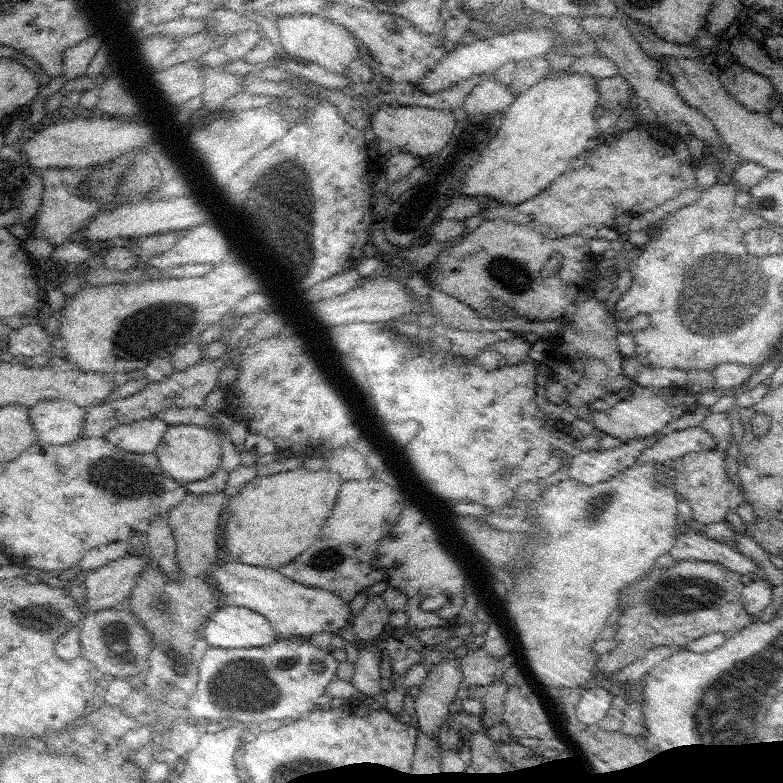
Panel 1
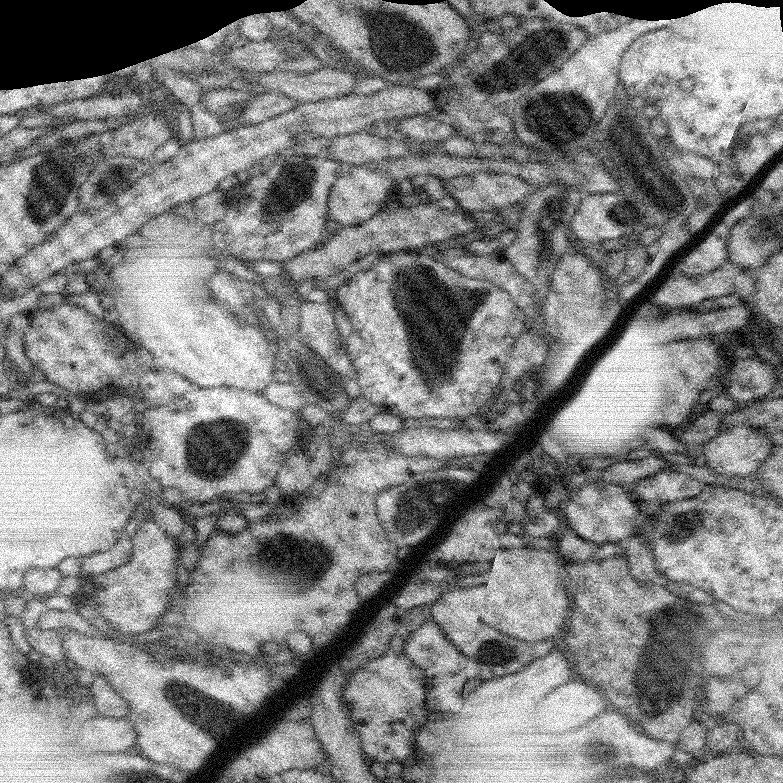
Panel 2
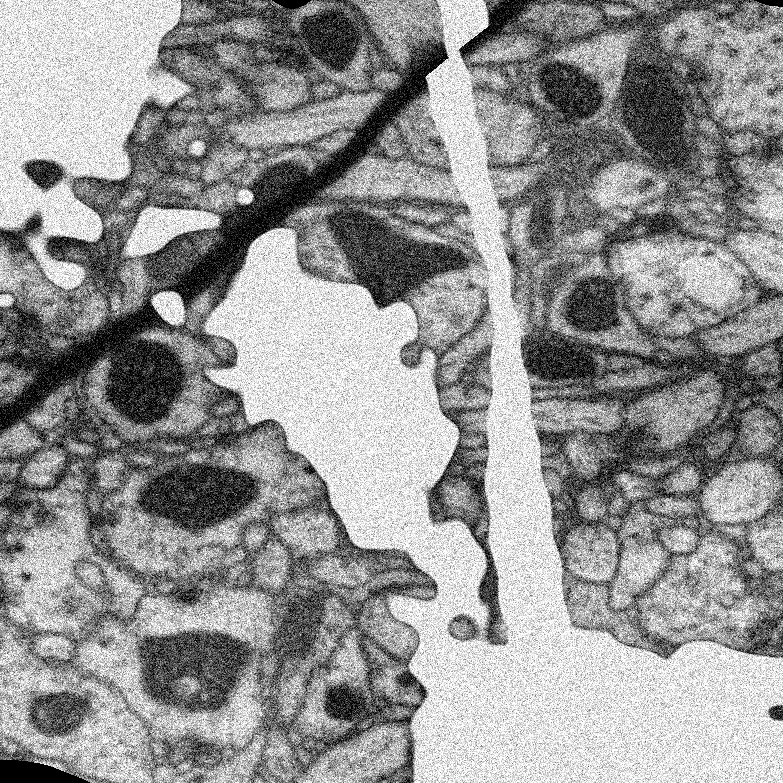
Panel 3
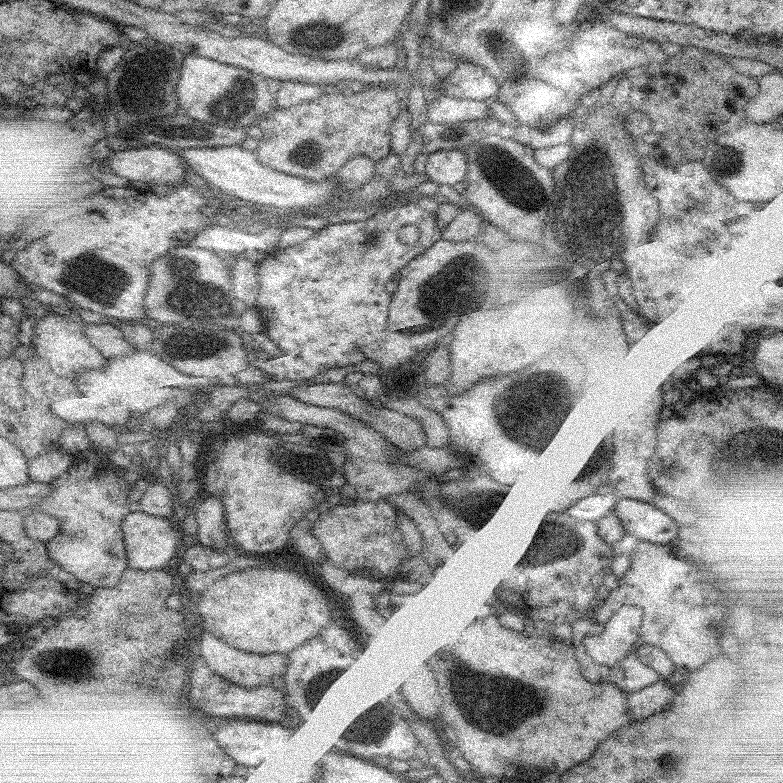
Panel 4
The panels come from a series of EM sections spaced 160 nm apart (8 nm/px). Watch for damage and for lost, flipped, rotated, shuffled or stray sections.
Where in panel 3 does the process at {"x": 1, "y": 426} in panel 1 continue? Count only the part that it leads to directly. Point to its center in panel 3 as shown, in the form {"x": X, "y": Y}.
{"x": 782, "y": 546}

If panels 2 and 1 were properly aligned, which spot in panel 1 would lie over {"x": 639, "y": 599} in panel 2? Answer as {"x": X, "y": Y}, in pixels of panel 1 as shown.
{"x": 165, "y": 538}

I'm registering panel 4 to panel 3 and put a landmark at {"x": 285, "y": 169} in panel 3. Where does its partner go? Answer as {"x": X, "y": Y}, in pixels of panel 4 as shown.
{"x": 485, "y": 136}

